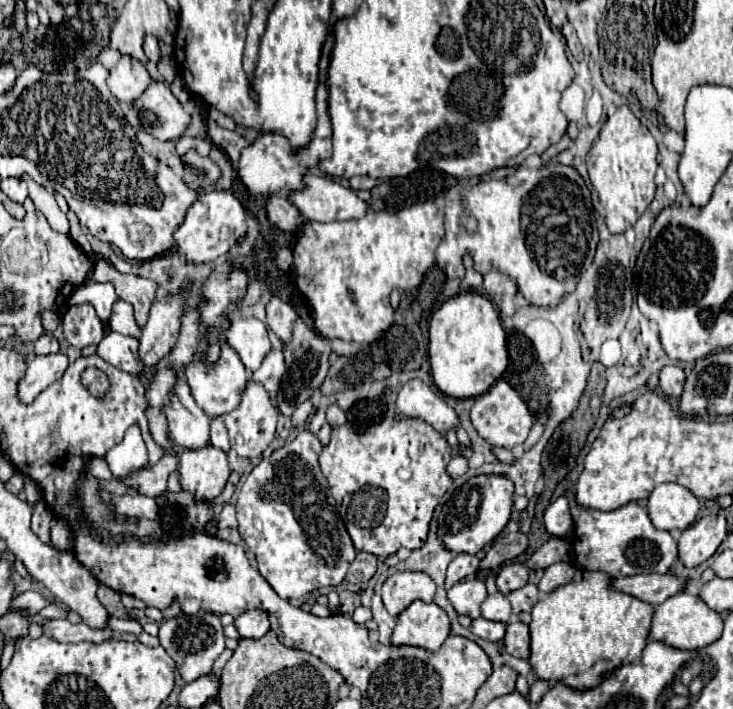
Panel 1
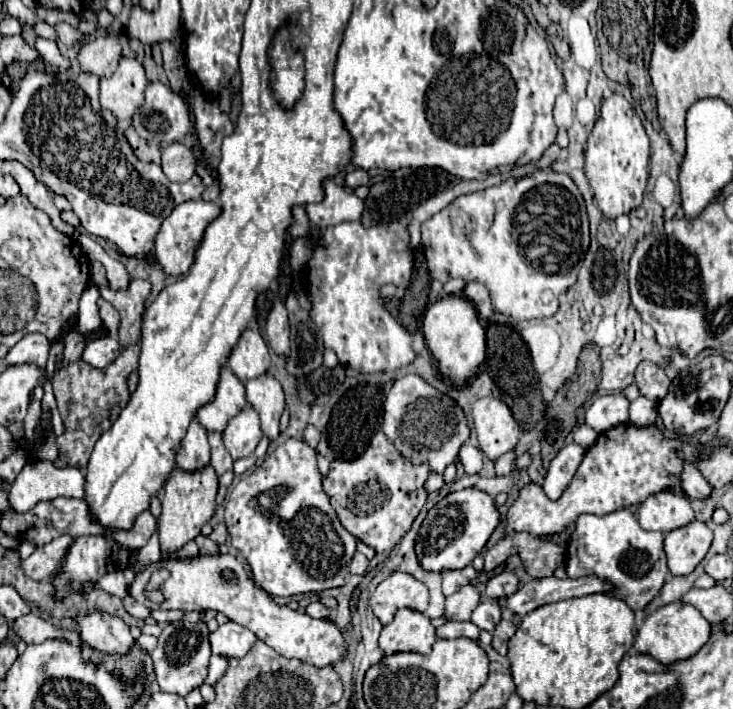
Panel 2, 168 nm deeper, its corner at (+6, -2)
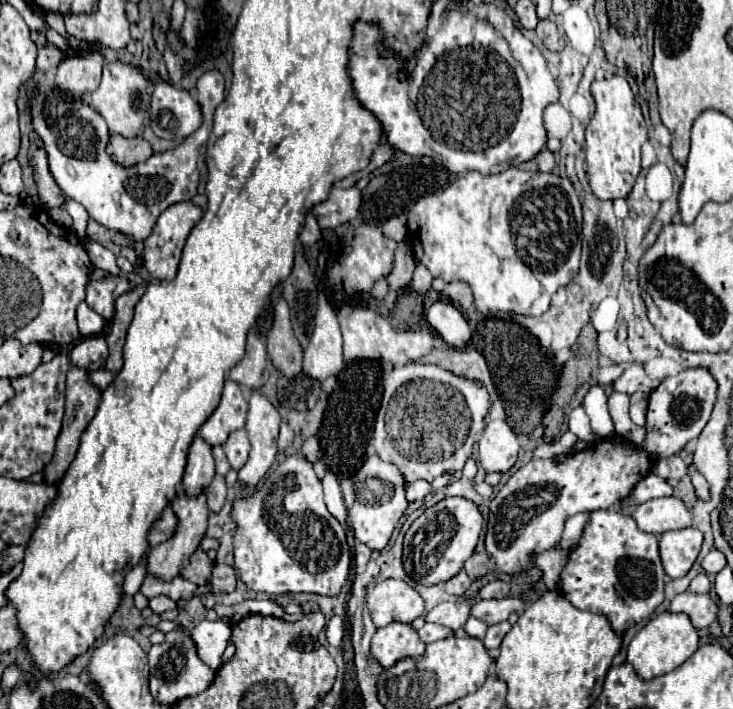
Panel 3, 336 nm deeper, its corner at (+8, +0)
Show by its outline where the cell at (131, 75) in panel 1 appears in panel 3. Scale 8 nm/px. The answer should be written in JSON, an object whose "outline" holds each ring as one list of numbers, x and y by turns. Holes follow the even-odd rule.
{"outline":[[123,62,105,64,101,84,97,90,91,92,91,108,105,118,109,126,109,134,137,138,141,134,143,122,147,118,147,110,149,110,149,94,145,90,143,74,135,66,129,66]]}

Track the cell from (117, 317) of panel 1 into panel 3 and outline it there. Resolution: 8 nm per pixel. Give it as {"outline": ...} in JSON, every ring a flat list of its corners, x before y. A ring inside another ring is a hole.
{"outline":[[105,274,99,280,89,280,85,286,87,298,85,302,89,304,89,308,93,308,97,314,101,314,105,320,113,318,115,312,115,304,113,300,119,294,129,292,131,282,125,276,113,276,113,274]]}

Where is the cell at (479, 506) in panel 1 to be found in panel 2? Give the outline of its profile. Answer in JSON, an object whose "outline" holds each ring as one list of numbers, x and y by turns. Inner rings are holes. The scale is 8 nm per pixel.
{"outline":[[477,488,451,492,429,510,427,518,421,524,415,544,419,562,423,564,425,570,435,572,441,572,443,568,445,570,465,568,483,550,497,524,499,524,499,510,495,506,493,496]]}

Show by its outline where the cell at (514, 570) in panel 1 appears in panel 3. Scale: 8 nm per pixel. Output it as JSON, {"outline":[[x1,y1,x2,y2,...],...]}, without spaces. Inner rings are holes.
{"outline":[[493,580,479,590,479,598,505,598,509,596,509,584,503,580]]}

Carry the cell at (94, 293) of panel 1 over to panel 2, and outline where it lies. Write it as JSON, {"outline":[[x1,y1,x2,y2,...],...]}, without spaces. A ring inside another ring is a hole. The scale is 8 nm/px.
{"outline":[[89,282,87,290,83,290,81,300,79,300,79,312,77,312,77,328,87,334,93,332,101,326,101,318,99,318,99,288,95,286,95,282]]}

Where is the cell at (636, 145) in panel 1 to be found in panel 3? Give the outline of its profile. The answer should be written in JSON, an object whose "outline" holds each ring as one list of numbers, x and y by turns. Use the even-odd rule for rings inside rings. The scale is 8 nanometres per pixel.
{"outline":[[617,74,611,78,593,80,591,94,597,106,585,130,587,176,589,176,591,190,601,200,627,198,641,170,641,146,647,140,647,126,641,114,641,106,635,100,629,82]]}

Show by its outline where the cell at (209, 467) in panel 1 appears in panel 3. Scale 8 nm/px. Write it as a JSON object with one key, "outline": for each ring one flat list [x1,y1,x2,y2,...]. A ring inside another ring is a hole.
{"outline":[[181,490,177,494,177,498,171,502,171,508,173,512,177,514,179,518,179,528,175,532,173,538,169,538,167,542,159,544,159,546,153,546,149,548,149,554,147,554,147,574,151,576,157,576,161,580,173,580,175,576,179,576,183,572,183,568,189,564,189,558,193,556,193,552,199,548,199,542,203,540,205,536,205,530,207,530,207,516,209,516,209,508,207,508,207,498,205,494,199,494,195,498,189,498,185,496,185,492]]}

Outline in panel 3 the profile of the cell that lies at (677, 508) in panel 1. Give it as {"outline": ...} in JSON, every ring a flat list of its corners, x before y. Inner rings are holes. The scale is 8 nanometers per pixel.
{"outline":[[651,498,637,506,633,514,637,526,643,532,663,534,669,530,681,530,691,526,691,512,679,498]]}

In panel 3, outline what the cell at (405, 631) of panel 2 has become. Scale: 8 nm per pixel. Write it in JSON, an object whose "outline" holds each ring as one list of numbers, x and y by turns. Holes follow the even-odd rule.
{"outline":[[391,622,379,628,371,640,371,656,387,670,403,658,417,658,425,652,425,644,409,624]]}

